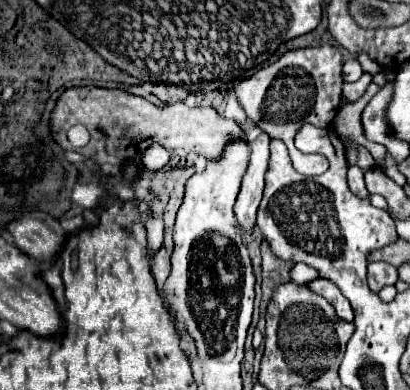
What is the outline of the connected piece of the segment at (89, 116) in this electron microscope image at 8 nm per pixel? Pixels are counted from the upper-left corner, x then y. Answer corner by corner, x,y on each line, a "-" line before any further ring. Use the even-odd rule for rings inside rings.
71,87
71,89
65,89
61,93
61,97
57,99
55,109
51,111
49,127
51,127
53,139
57,145
61,145
63,149
69,149
69,151
79,151
85,159
93,161
95,165
107,165
107,163
109,165
121,165
123,161
133,161
153,143
163,145
167,151
183,149
183,151
195,151
197,155
205,155
205,159
215,159
223,151
225,137
227,139
229,137
235,137
235,139
243,137
245,139
245,133
241,131
241,127
233,119
221,117
213,107
193,107
191,109
183,103
167,103
167,105
157,107
157,105
149,103
147,99
133,95
125,89
105,89
105,87
-
77,123
85,125
91,133
91,141
81,149
73,149
73,145
67,141
67,131

